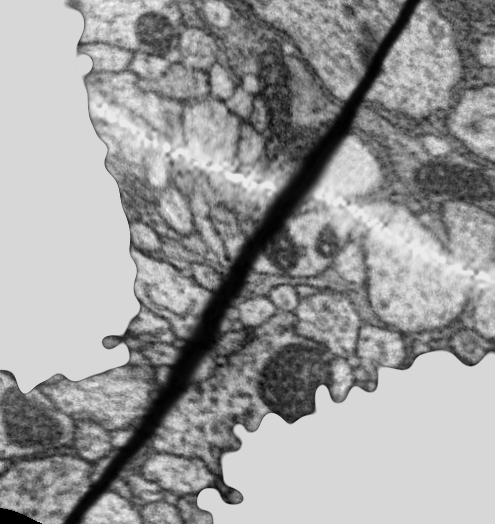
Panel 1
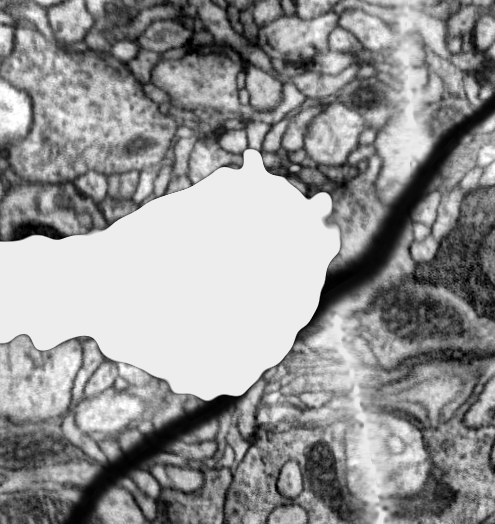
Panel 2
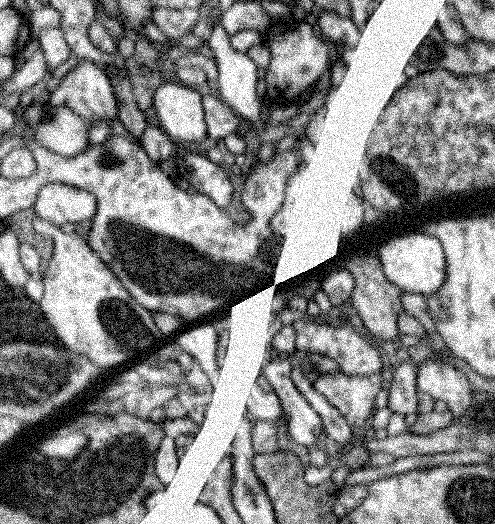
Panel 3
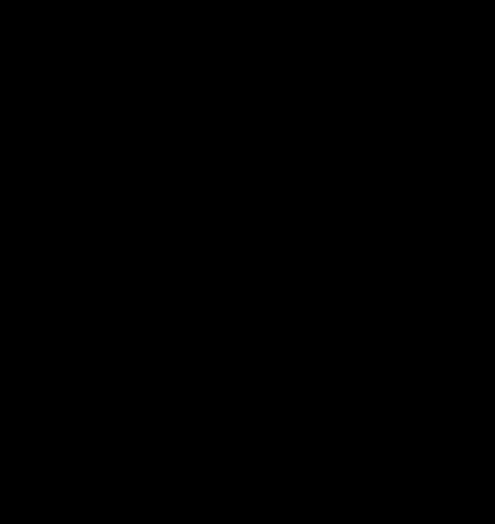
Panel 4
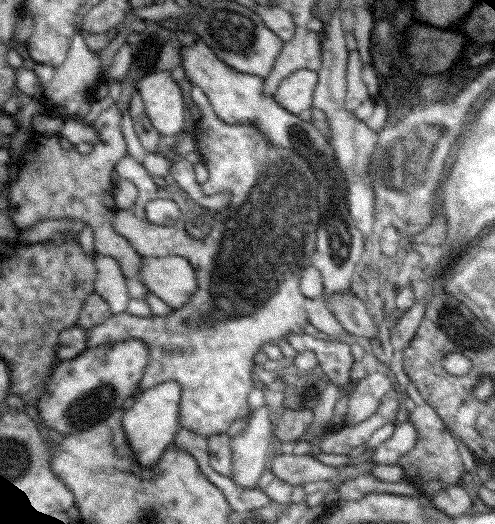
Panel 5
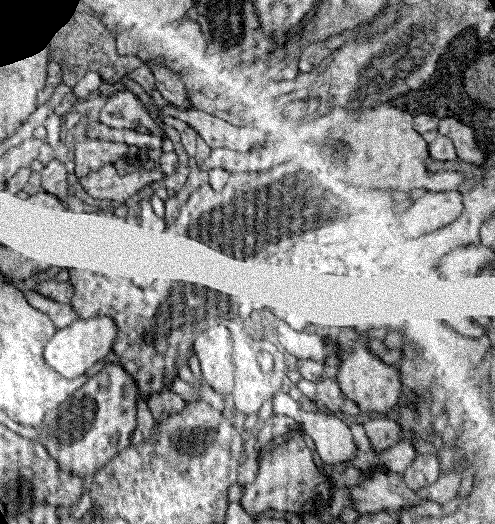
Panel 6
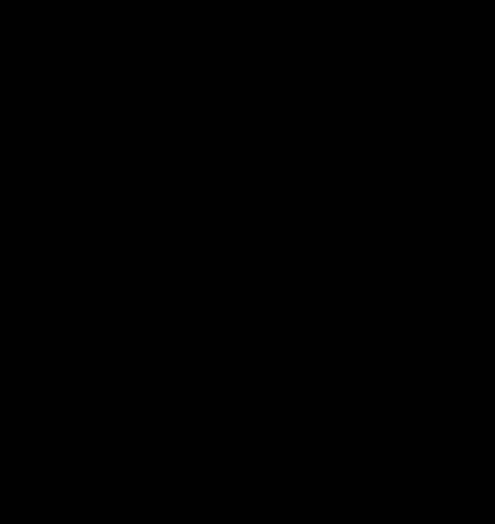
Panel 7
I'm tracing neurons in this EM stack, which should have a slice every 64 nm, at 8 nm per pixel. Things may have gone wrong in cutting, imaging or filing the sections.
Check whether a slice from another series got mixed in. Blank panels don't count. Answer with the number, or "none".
1

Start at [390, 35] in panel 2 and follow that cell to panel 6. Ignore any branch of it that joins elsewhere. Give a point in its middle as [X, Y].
[447, 487]

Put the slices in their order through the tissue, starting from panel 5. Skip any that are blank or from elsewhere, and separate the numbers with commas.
5, 2, 6, 3

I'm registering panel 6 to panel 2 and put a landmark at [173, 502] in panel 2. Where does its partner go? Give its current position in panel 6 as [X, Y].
[76, 65]

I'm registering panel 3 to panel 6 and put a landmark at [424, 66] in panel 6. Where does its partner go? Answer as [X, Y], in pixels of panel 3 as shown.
[11, 344]

